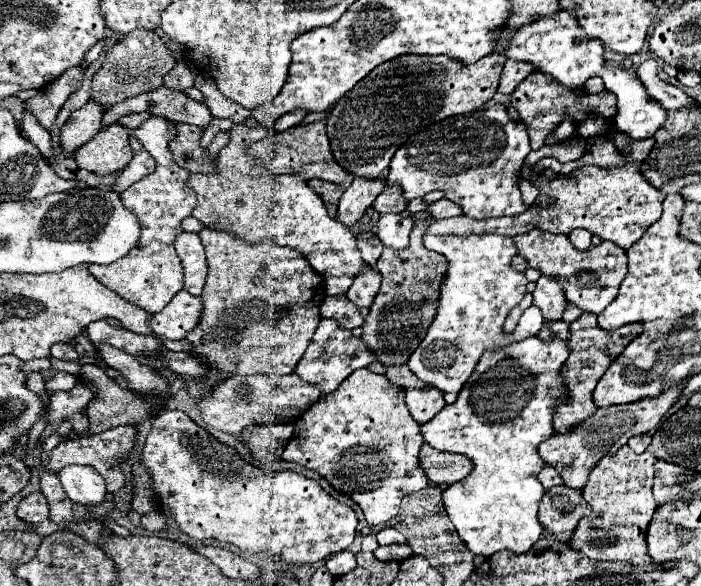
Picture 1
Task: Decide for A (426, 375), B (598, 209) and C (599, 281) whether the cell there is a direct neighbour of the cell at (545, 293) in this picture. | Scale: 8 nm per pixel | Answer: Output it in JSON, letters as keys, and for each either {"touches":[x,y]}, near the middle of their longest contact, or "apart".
{"A":{"touches":[540,311]},"B":"apart","C":{"touches":[560,284]}}

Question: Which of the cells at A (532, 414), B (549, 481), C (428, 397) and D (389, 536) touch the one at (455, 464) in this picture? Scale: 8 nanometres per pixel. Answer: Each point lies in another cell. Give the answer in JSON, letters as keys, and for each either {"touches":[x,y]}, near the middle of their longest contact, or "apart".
{"A":{"touches":[456,453]},"B":"apart","C":"apart","D":"apart"}

